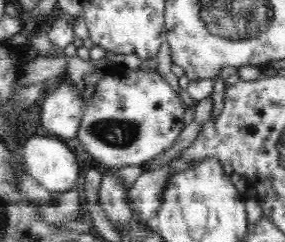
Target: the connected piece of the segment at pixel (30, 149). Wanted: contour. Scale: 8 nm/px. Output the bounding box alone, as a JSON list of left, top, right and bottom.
[21,132,80,193]

